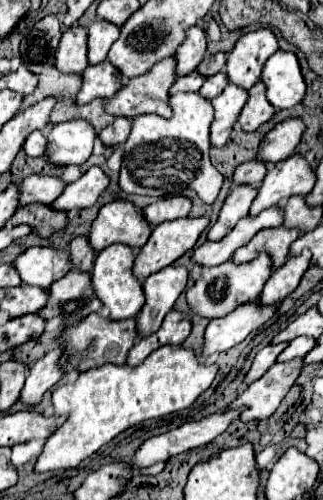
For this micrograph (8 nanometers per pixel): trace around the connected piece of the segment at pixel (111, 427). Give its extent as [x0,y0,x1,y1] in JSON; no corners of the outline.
[34,346,218,472]

